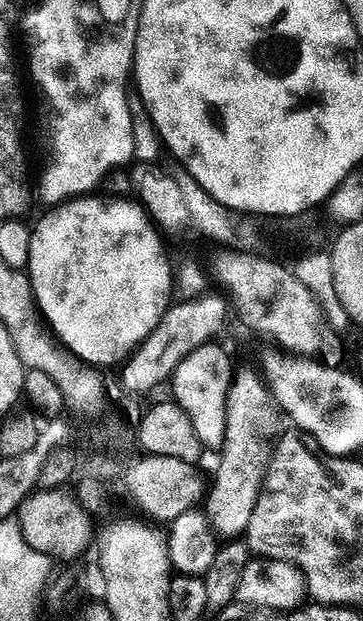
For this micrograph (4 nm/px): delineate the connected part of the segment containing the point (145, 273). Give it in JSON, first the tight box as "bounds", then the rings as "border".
{"bounds":[24,194,175,366],"border":[[[87,194],[64,200],[61,204],[53,205],[49,210],[46,210],[46,213],[38,221],[33,221],[30,230],[30,245],[28,246],[28,262],[24,271],[30,278],[34,300],[38,304],[43,321],[48,325],[50,331],[62,341],[66,349],[76,353],[79,358],[91,366],[103,366],[102,364],[118,366],[133,353],[144,338],[148,338],[148,334],[152,334],[152,330],[158,325],[167,308],[170,307],[175,273],[172,271],[169,258],[166,257],[166,248],[162,245],[161,238],[163,239],[163,237],[160,235],[159,229],[137,199],[117,200],[114,196],[98,195]]]}

